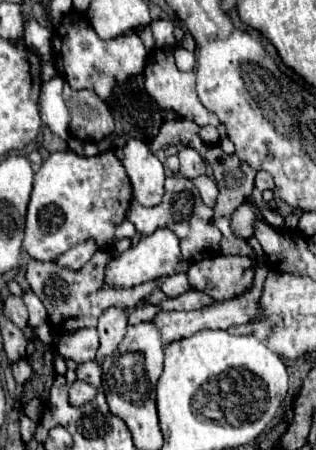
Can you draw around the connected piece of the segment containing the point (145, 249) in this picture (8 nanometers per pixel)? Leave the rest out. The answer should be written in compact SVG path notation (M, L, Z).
M159 228L149 236L143 236L135 246L131 246L127 252L115 256L115 260L107 266L107 282L115 288L129 288L143 284L147 280L157 280L161 276L175 274L175 268L181 262L181 248L179 238L171 228Z

